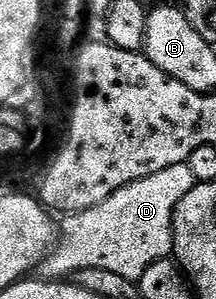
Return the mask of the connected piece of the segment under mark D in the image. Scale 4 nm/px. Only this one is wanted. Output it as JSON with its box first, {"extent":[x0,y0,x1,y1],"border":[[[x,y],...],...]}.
{"extent":[37,162,196,282],"border":[[[181,162],[172,164],[172,168],[164,168],[164,172],[156,172],[156,176],[144,176],[144,180],[136,180],[108,196],[100,204],[78,214],[65,215],[60,222],[60,233],[46,259],[40,263],[37,273],[46,280],[66,280],[84,268],[105,268],[108,272],[117,272],[128,280],[137,282],[156,264],[156,260],[164,260],[174,253],[173,216],[174,209],[180,204],[188,192],[196,185],[189,164]]]}

